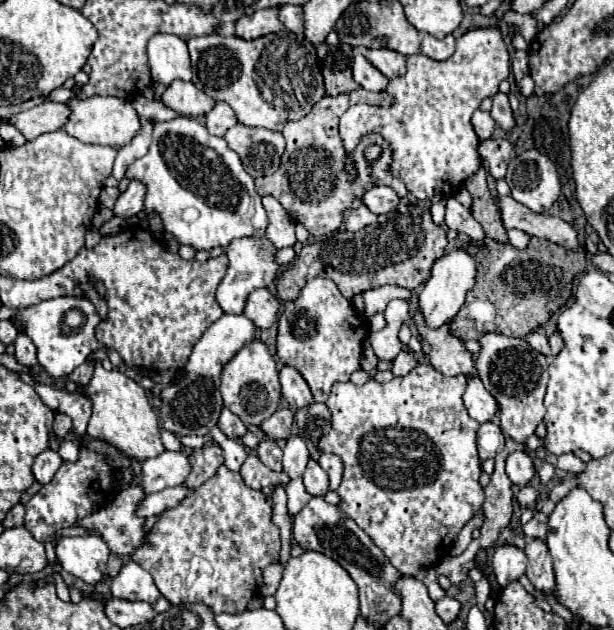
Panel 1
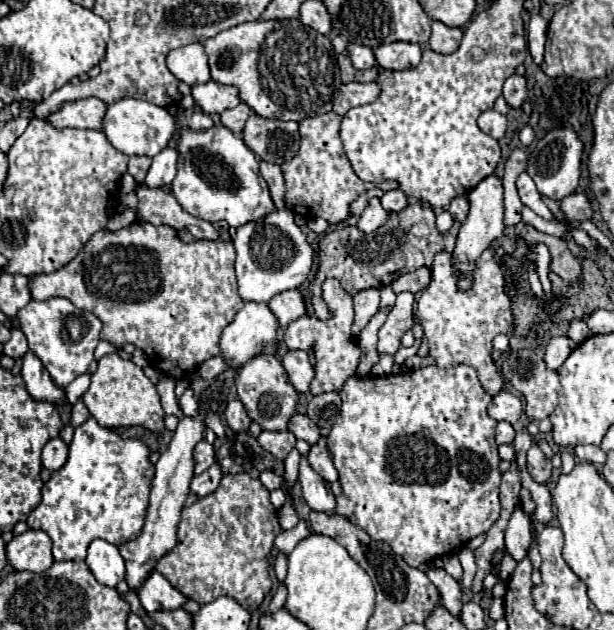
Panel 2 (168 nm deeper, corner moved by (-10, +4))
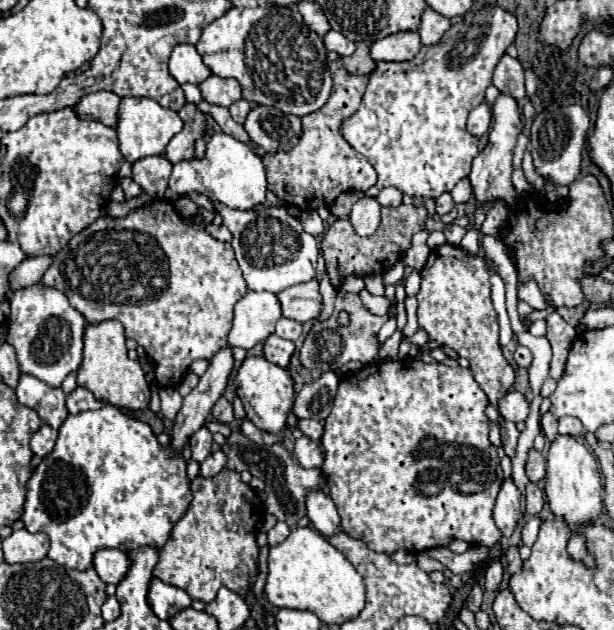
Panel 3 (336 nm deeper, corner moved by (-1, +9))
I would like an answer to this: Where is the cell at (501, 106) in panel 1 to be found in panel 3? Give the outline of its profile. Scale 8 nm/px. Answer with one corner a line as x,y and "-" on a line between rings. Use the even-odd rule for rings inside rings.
505,53
499,59
493,73
493,85
499,91
509,91
509,95
513,95
515,99
523,99
527,95
525,85
523,85
523,67
519,65
515,57
509,57

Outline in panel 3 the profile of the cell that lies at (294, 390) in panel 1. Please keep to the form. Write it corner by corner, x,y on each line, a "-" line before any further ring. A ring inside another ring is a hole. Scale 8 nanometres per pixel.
269,335
263,343
263,357
283,369
289,367
289,359
293,357
293,353
295,353
293,341
281,339
277,335

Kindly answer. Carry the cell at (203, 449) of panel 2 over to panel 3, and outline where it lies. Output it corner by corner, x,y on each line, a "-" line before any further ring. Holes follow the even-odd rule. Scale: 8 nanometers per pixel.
201,427
199,431
195,431
189,439
191,451
193,451
193,459
203,463
207,459
207,455
211,453
211,445
213,445
213,433
207,427

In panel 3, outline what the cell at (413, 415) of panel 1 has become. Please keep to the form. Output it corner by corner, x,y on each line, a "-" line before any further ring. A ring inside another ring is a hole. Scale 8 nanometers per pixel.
421,359
377,361
371,365
365,365
357,375
341,379
333,409
331,409
329,417
325,419
325,435
321,439
321,447
323,447
323,455
325,455
321,471
327,477
329,495
341,515
341,529
349,537
365,541
365,545
371,551
387,553
387,555
391,555
399,549
415,553
415,551
425,551
425,549
439,547
439,545
447,547
453,539
461,539
469,545
487,545
487,547
493,547
495,543
499,543
501,531
497,529
497,525
493,521
493,505
495,505
497,493
503,485
503,471
499,465
497,449
493,447
493,443
487,437
487,431
489,431
489,427
487,427
489,419
485,415
487,403
489,403
487,395
481,391
481,387
477,385
477,381
473,379
469,369
449,367
443,363
423,363

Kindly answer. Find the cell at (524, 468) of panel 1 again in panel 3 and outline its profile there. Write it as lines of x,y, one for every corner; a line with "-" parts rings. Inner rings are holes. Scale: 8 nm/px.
531,449
529,451
529,461
527,461
527,477
533,481
533,483
539,483
541,479
545,479
545,457

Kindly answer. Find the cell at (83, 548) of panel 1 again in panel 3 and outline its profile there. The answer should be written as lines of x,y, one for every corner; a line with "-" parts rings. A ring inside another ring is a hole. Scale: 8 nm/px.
105,549
105,551
97,551
93,567
97,571
97,575
105,581
105,583
113,583
117,585
129,571
129,555
123,551
113,551
113,549

